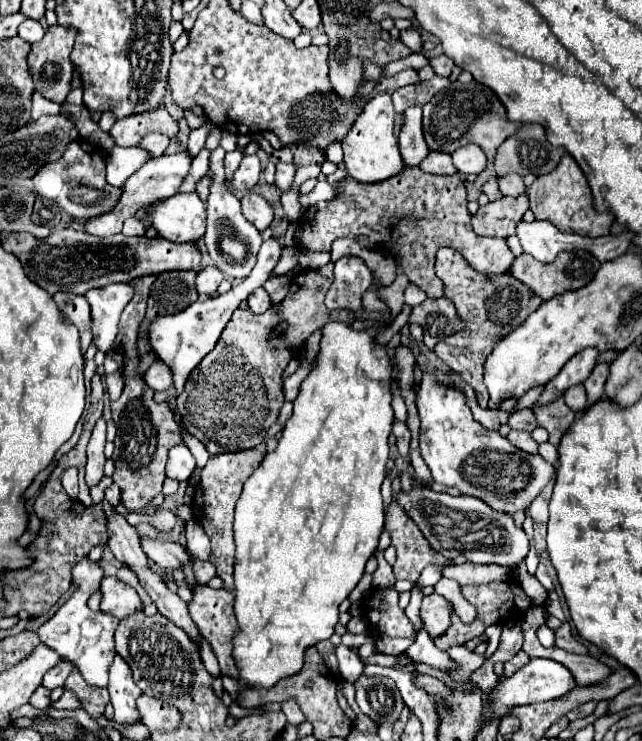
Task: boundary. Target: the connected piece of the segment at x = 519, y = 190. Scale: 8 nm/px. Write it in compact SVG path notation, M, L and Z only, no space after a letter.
M509 174L509 176L499 178L499 188L501 188L503 196L513 196L513 198L517 198L519 194L523 194L527 190L523 184L523 178L517 174Z

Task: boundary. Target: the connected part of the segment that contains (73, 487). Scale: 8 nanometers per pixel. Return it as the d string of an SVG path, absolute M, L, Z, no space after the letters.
M67 468L61 476L61 484L63 484L63 490L69 494L70 498L77 498L79 493L79 481L78 481L78 469Z

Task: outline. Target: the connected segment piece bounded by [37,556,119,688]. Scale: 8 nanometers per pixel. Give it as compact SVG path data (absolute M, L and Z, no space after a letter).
M83 558L83 562L79 562L73 570L73 584L75 584L75 592L71 594L71 598L57 610L57 616L53 616L51 620L47 620L39 630L39 638L43 644L47 644L49 648L53 648L55 652L59 652L63 658L69 658L81 672L81 676L91 684L91 686L107 686L107 668L115 656L115 628L119 624L119 620L111 614L105 614L103 611L93 612L87 606L87 600L91 594L95 594L99 590L99 582L103 578L103 568L99 566L99 562L93 562L87 558Z

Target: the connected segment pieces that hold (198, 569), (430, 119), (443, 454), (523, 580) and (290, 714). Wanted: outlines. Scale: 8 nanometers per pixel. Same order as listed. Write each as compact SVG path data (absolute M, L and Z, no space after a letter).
M193 560L193 572L199 584L207 584L211 578L215 578L215 566L211 562Z
M453 82L451 86L443 88L439 94L435 94L435 98L431 98L423 106L423 134L425 134L427 146L431 150L441 150L449 154L465 144L475 142L477 146L483 148L488 161L494 161L497 148L511 134L515 134L519 126L523 124L511 122L507 118L507 110L499 102L499 98L493 94L493 90L479 82L471 82L467 86L463 86L461 82Z
M423 372L421 376L417 410L421 418L421 456L425 458L433 480L457 488L465 496L481 498L495 512L511 516L517 510L525 512L555 472L555 466L543 456L527 454L511 446L499 432L483 428L465 404L463 392L439 382L429 372Z
M521 562L521 564L518 565L518 575L521 587L531 600L533 600L533 604L537 606L544 605L548 598L548 592L541 586L541 582L539 582L535 576L531 576L531 574L527 572L525 562Z
M290 699L282 703L282 711L290 724L301 724L306 721L306 718L301 711L299 705L294 699Z

